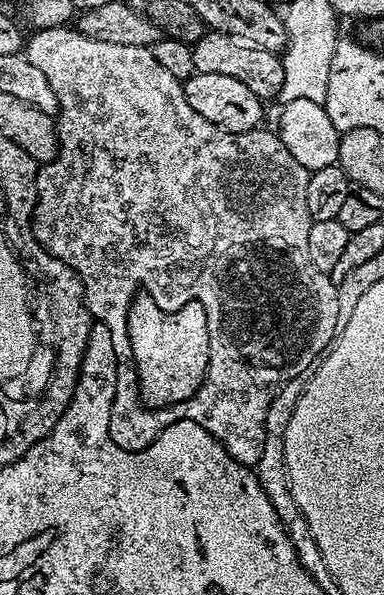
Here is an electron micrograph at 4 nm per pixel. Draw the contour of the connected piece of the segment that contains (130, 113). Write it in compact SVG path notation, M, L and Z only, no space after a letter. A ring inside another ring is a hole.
M69 25L53 26L47 30L34 30L25 39L24 53L26 59L40 72L44 72L48 78L48 84L52 84L52 92L56 92L58 110L56 113L56 129L58 131L58 153L51 162L43 162L38 167L36 176L36 204L34 205L34 215L32 225L34 235L39 244L47 252L60 258L79 274L86 291L86 307L90 310L91 319L110 327L110 331L115 336L122 336L126 333L126 342L130 345L130 354L134 357L134 367L130 367L125 375L124 382L134 382L138 378L140 392L144 394L150 402L162 404L162 402L172 402L178 400L180 394L198 394L198 372L200 372L200 354L212 354L212 364L210 364L209 378L201 385L199 397L188 402L186 406L178 406L178 410L162 410L162 414L146 414L146 410L138 410L138 402L134 398L124 398L124 408L126 409L126 422L111 421L110 435L112 440L120 448L125 450L142 450L168 424L176 424L176 420L192 420L206 429L209 437L215 438L217 442L226 447L227 454L232 455L241 466L251 468L257 467L260 460L260 452L264 452L264 440L266 439L266 417L268 408L272 404L275 394L279 394L294 378L302 378L305 370L325 352L330 346L330 341L334 338L334 333L338 330L338 317L343 317L343 310L340 308L338 299L338 287L335 279L329 273L316 268L312 264L312 256L308 256L308 228L311 221L308 216L308 200L304 200L308 192L308 180L311 171L304 168L303 164L288 152L281 142L277 133L273 129L259 128L240 132L232 135L227 130L221 130L212 120L204 120L200 112L193 110L184 96L182 82L176 76L172 76L168 68L164 68L159 60L154 57L151 47L137 46L136 44L108 44L108 40L92 40L84 36L76 28ZM182 220L188 224L186 228L194 230L194 246L202 246L200 256L204 262L208 262L206 272L206 286L204 286L204 314L202 304L198 302L200 298L188 298L182 306L178 308L168 308L160 304L154 294L150 292L148 286L136 284L138 278L146 278L150 274L150 266L158 266L158 250L174 250L170 242L178 242L178 238L158 238L158 234L178 234L178 226L182 226ZM220 294L220 312L214 310L214 314L220 314L220 330L212 328L212 338L210 338L210 310L216 308L212 296Z

